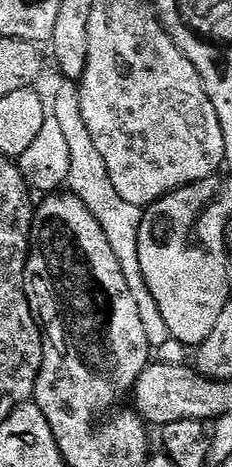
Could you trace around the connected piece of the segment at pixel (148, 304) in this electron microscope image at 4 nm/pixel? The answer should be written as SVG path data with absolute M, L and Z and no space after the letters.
M65 78L59 79L59 81L59 84L54 88L52 114L56 118L56 123L63 130L64 139L68 142L68 158L70 161L68 162L66 184L72 195L80 198L80 202L84 202L84 206L92 212L92 218L96 218L96 222L100 224L100 230L104 230L104 234L107 235L108 246L112 246L112 254L116 254L116 262L122 267L124 282L128 284L128 290L131 291L132 299L136 302L136 310L140 312L140 322L144 324L144 334L148 334L148 342L152 346L160 345L168 338L166 323L160 314L160 306L156 306L156 298L152 298L152 290L148 290L148 286L144 282L144 274L140 270L138 231L140 230L143 209L132 206L132 202L128 202L125 198L120 198L120 193L116 190L116 186L112 186L112 178L108 178L108 166L104 166L104 158L100 158L99 152L96 151L96 146L92 142L92 134L88 134L88 126L84 126L84 114L80 110L78 84Z

